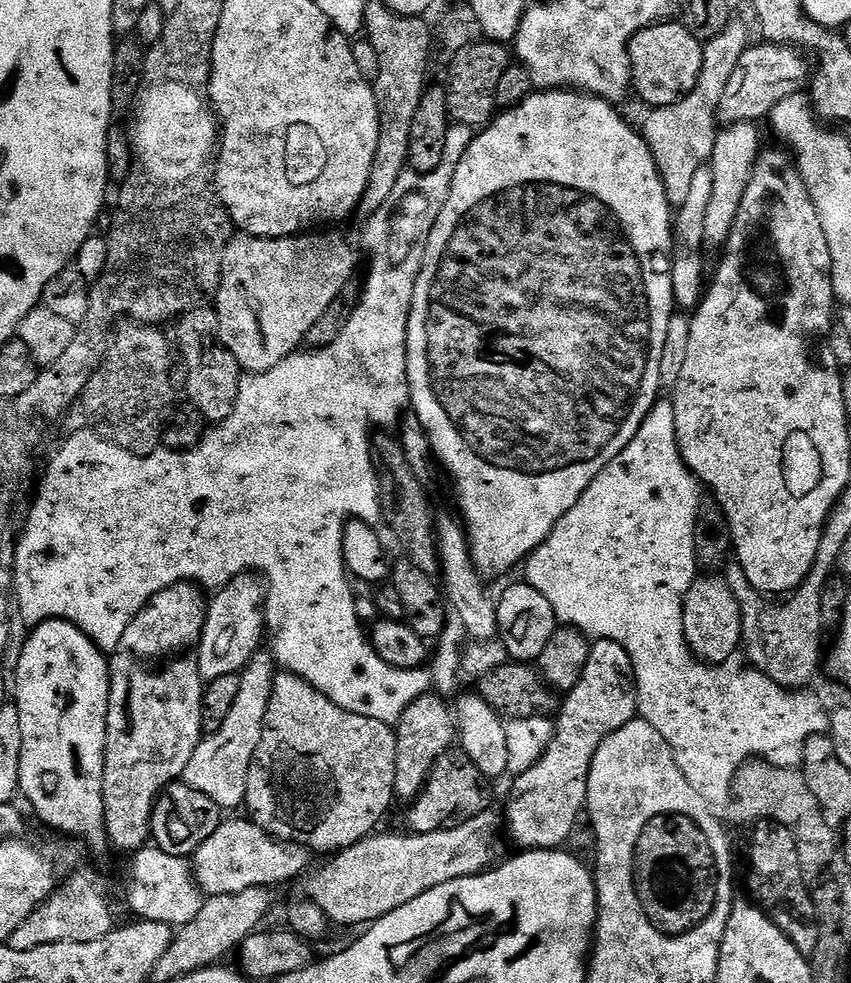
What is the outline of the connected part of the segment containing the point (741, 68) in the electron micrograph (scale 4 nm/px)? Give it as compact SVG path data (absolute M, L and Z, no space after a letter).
M771 42L753 43L749 46L738 60L738 64L734 67L734 72L730 76L730 80L726 84L725 92L716 105L716 116L721 125L729 125L736 123L760 122L760 119L769 117L772 108L782 100L782 98L790 98L797 95L801 91L800 88L809 83L810 80L810 64L803 60L801 53L795 47L786 44L774 44Z

